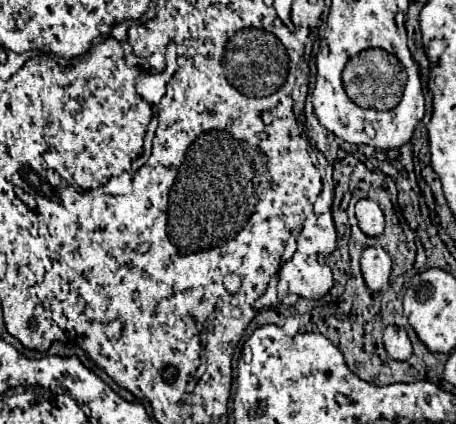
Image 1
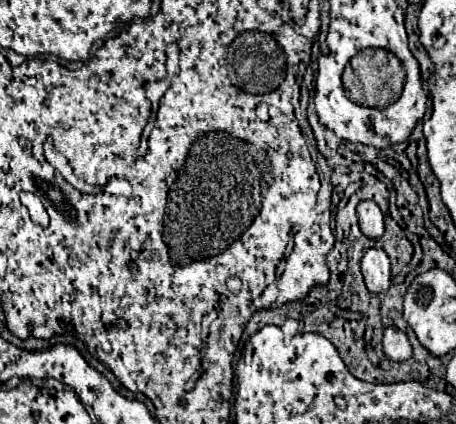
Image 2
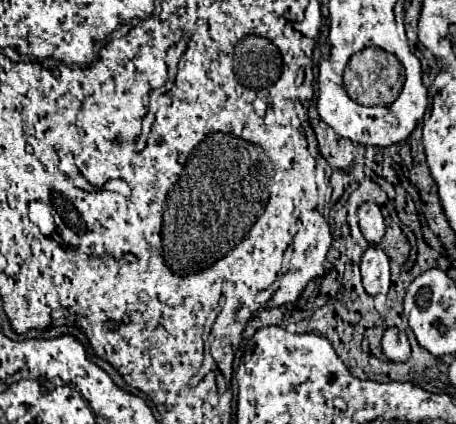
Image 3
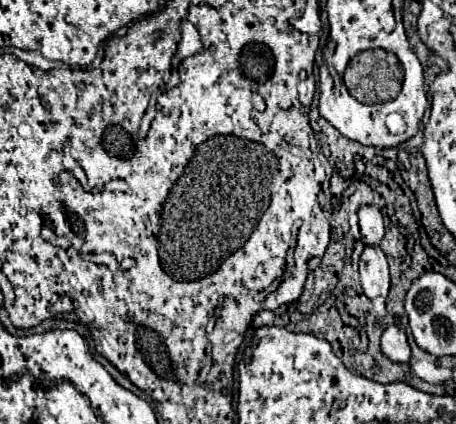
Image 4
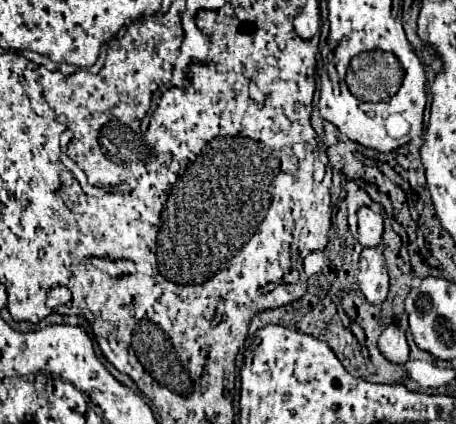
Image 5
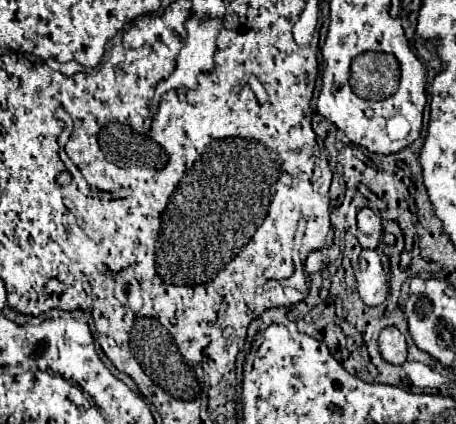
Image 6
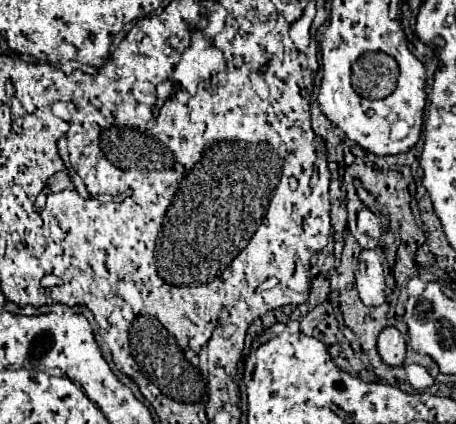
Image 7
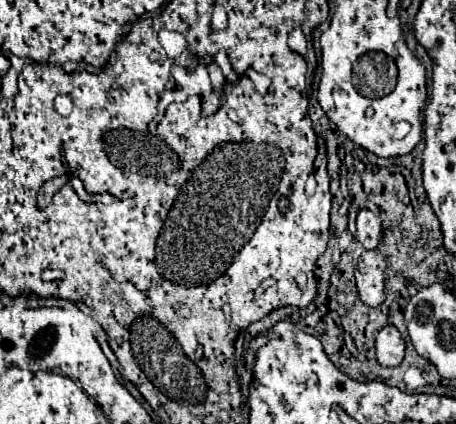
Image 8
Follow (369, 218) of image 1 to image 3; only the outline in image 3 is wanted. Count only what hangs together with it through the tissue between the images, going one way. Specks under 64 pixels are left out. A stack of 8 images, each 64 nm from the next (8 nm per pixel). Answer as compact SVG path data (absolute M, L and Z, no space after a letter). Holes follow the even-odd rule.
M364 202L358 208L359 227L368 242L380 242L384 236L384 218L380 208L372 202Z

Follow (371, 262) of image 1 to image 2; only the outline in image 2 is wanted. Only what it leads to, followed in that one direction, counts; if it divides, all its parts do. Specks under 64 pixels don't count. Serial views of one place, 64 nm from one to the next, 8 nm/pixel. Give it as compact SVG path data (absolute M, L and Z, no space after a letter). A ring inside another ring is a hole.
M368 248L362 258L362 276L370 292L380 294L390 286L390 258L382 248Z

